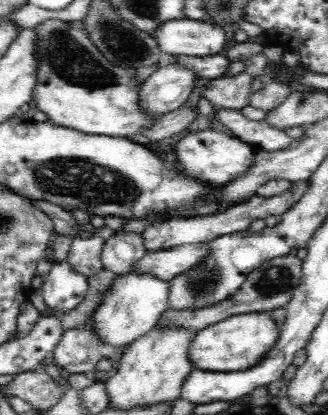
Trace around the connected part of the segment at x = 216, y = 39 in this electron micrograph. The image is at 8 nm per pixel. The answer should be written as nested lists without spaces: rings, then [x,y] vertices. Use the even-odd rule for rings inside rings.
[[[186,18],[166,20],[150,33],[163,56],[212,56],[222,52],[228,38],[216,25]]]

